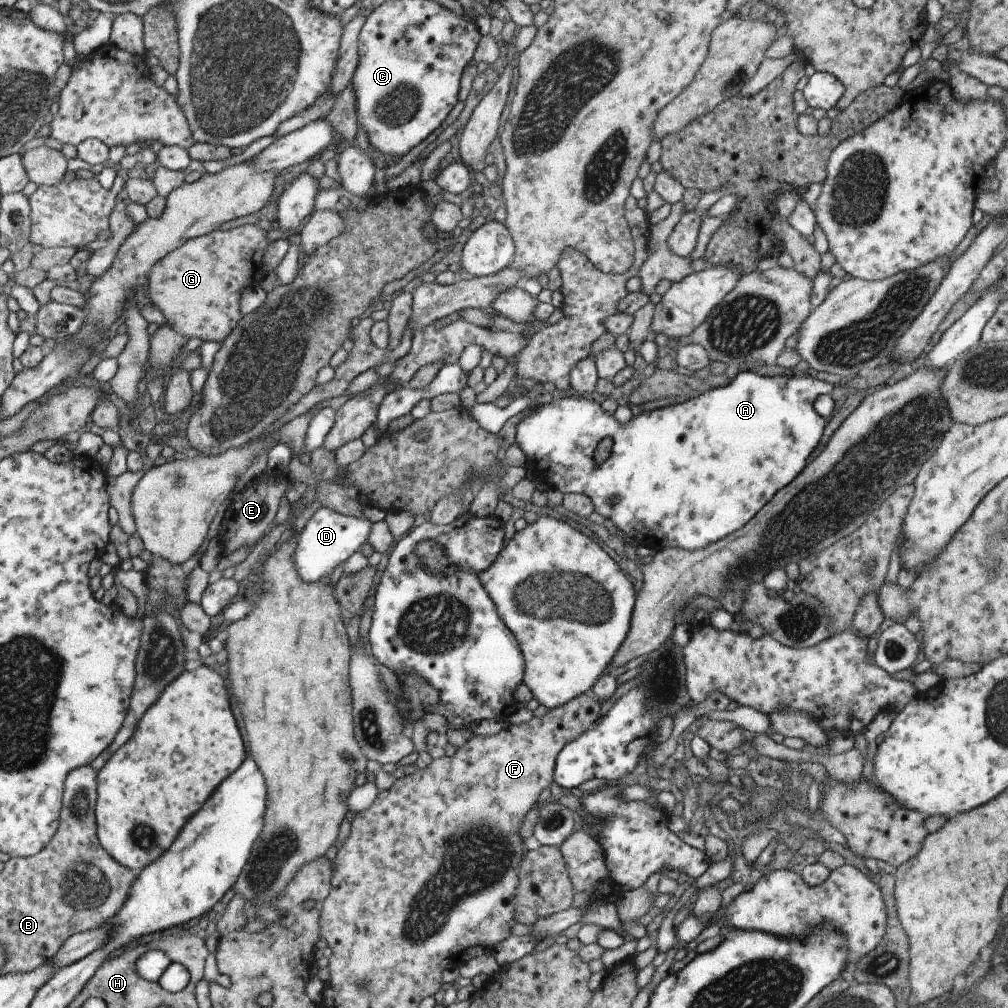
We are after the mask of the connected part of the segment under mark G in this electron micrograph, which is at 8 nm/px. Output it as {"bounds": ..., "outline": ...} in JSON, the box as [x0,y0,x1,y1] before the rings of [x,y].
{"bounds":[148,221,269,341],"outline":[[[262,221],[258,225],[240,225],[229,230],[215,229],[200,237],[185,241],[175,250],[169,251],[159,262],[152,266],[148,274],[148,292],[150,302],[153,303],[165,317],[168,325],[177,333],[187,338],[201,338],[205,341],[222,341],[227,333],[242,318],[239,313],[239,296],[246,286],[259,283],[267,272],[262,263],[262,254],[269,244],[265,242],[265,225]]]}

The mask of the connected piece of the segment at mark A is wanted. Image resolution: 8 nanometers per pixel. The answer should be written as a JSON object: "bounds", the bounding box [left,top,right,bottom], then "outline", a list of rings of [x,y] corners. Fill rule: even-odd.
{"bounds":[515,371,833,551],"outline":[[[743,371],[738,372],[736,376],[729,382],[726,386],[720,387],[720,388],[714,388],[710,391],[706,391],[699,396],[689,399],[685,402],[679,402],[679,404],[671,405],[666,408],[661,407],[661,409],[656,409],[652,412],[644,412],[641,415],[638,416],[632,416],[631,420],[627,422],[627,424],[618,424],[614,419],[613,415],[608,415],[599,409],[601,405],[595,404],[595,402],[586,400],[583,396],[574,396],[572,393],[569,393],[567,395],[556,395],[554,399],[547,405],[544,405],[542,407],[537,408],[537,411],[534,412],[531,408],[531,412],[529,415],[521,420],[516,428],[516,435],[515,435],[515,443],[531,458],[531,461],[527,463],[524,467],[525,470],[529,466],[533,466],[533,470],[535,470],[535,477],[532,479],[534,480],[536,478],[545,478],[545,482],[549,484],[549,489],[556,488],[557,490],[561,491],[563,494],[567,493],[575,493],[575,494],[584,494],[589,498],[589,500],[592,502],[594,511],[601,514],[604,518],[609,518],[611,522],[619,529],[621,532],[624,532],[629,537],[633,538],[639,546],[645,546],[647,548],[651,548],[653,551],[660,551],[661,549],[666,549],[669,547],[681,547],[687,550],[693,550],[701,548],[702,546],[705,546],[706,544],[711,544],[712,542],[715,542],[716,540],[722,539],[726,534],[729,534],[730,532],[733,532],[734,530],[740,529],[743,524],[745,524],[760,508],[763,508],[767,502],[769,502],[769,499],[780,489],[783,488],[788,482],[791,482],[793,478],[795,478],[795,475],[805,466],[805,460],[807,460],[807,457],[811,452],[813,452],[813,448],[817,446],[817,443],[819,442],[819,438],[821,438],[821,434],[823,434],[823,427],[826,425],[827,419],[821,417],[815,410],[813,409],[813,402],[815,402],[815,398],[817,396],[821,396],[821,394],[831,394],[831,391],[833,389],[833,385],[821,380],[818,380],[816,377],[814,377],[813,373],[806,371],[801,377],[795,377],[795,378],[786,378],[781,376],[772,376],[772,377],[766,377],[766,376],[760,376],[753,372]],[[603,438],[609,438],[611,440],[611,448],[609,448],[609,453],[607,458],[603,460],[600,464],[597,464],[595,460],[593,459],[593,454],[595,454],[595,448],[597,448],[597,444],[603,440]]]}

